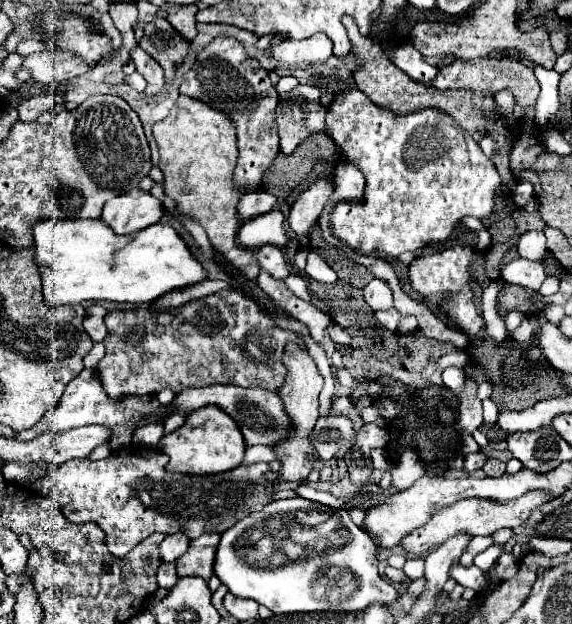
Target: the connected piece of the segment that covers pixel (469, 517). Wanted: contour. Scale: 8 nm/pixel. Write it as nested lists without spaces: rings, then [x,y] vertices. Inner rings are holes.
[[[528,492],[510,504],[490,504],[490,500],[458,500],[442,510],[438,510],[422,528],[416,528],[408,536],[402,538],[400,546],[408,556],[422,556],[428,554],[432,548],[444,544],[448,538],[456,534],[470,534],[470,536],[490,536],[502,528],[516,528],[528,520],[532,508],[542,506],[544,502],[552,500],[552,496],[542,496],[542,492]]]

